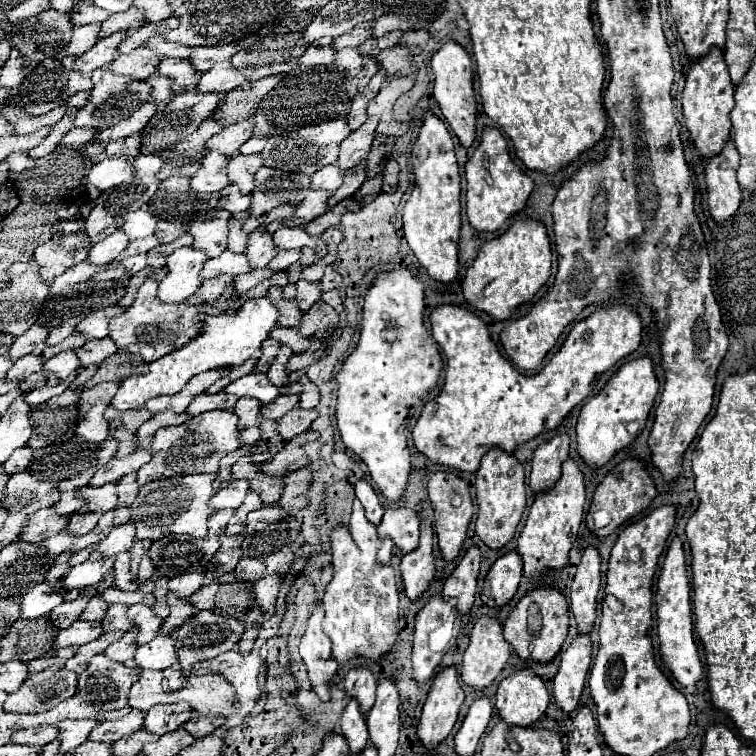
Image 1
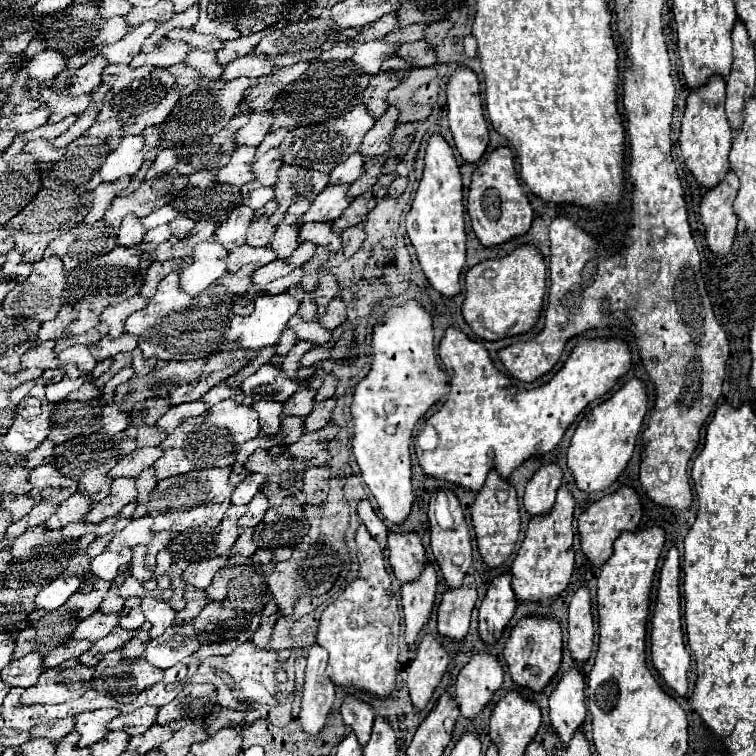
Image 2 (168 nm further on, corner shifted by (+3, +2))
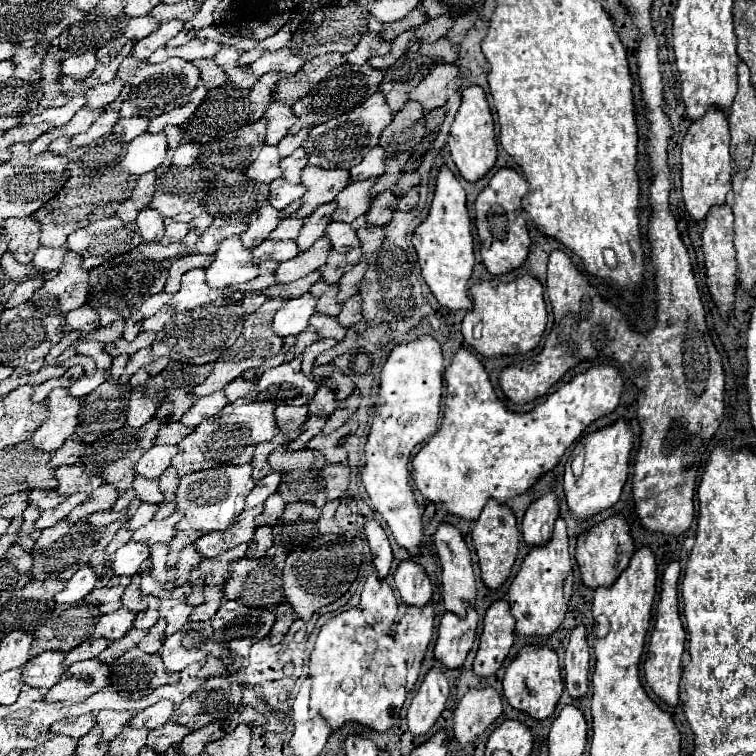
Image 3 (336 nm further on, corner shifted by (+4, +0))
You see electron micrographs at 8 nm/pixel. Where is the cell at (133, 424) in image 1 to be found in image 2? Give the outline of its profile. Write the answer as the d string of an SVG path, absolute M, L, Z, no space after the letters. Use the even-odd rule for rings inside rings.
M156 397L150 401L150 406L144 411L144 425L154 425L160 415L164 415L171 407L168 397Z

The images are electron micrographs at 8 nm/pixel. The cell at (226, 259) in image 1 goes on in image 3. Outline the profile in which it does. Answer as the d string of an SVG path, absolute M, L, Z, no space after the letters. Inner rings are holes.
M285 239L285 241L263 241L251 253L253 253L255 265L259 265L259 263L269 261L269 259L273 259L277 263L289 261L289 259L297 257L301 253L301 249L297 247L295 239Z

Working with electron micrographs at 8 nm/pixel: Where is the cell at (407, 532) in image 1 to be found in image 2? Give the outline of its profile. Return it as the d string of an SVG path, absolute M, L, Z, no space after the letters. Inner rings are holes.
M390 531L388 533L388 561L398 581L412 581L420 575L426 563L426 553L416 531Z

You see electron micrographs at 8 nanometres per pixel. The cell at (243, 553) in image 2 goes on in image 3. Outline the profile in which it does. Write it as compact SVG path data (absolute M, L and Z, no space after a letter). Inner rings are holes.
M259 527L253 535L253 539L249 541L249 549L247 549L247 557L251 559L259 559L265 557L267 549L273 545L273 531L271 527Z

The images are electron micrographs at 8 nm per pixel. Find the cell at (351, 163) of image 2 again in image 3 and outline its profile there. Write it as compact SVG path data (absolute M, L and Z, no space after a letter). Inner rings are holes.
M373 147L363 163L359 163L357 167L351 169L351 181L361 181L361 179L369 179L369 177L381 177L385 171L385 159L387 153L383 147Z

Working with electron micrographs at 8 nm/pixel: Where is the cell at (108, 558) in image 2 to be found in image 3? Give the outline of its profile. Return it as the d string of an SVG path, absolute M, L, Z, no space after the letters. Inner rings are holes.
M129 541L125 547L117 549L111 567L117 575L135 575L141 569L141 563L151 557L151 545Z

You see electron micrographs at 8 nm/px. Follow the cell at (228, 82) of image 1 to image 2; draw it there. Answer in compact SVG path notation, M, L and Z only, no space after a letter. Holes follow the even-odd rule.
M244 55L244 57L238 57L234 61L230 61L226 67L224 67L224 73L220 77L220 81L232 81L236 77L260 77L260 75L266 75L272 71L272 65L262 59L262 57L256 57L256 55Z

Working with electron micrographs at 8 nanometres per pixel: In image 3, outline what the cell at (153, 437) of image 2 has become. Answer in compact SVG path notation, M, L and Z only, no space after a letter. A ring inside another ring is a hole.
M173 421L173 423L167 423L159 429L159 435L157 435L157 443L179 443L183 441L183 437L187 437L187 433L191 433L195 427L187 427L183 425L181 421Z

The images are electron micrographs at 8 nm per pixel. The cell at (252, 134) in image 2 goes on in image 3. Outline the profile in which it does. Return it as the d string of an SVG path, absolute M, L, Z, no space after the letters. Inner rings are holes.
M271 103L271 107L265 113L265 119L267 119L267 143L275 143L275 145L285 135L289 135L289 129L297 121L291 105L283 105L283 103Z

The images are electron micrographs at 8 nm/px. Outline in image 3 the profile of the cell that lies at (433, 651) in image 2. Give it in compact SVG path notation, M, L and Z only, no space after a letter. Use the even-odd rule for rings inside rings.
M431 669L417 695L413 697L409 709L407 709L407 721L409 721L409 731L413 735L425 735L431 731L435 721L445 709L445 701L449 697L449 685L445 675L439 669Z

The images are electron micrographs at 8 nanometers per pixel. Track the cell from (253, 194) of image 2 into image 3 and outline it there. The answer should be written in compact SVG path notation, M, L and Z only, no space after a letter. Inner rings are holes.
M275 179L271 183L271 199L269 199L269 203L275 205L275 207L279 207L279 209L285 209L293 201L301 199L303 193L305 193L303 185L291 185L285 179Z

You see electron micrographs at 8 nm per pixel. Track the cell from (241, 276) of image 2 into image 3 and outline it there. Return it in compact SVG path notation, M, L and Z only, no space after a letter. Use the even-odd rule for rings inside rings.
M267 261L259 265L259 277L253 279L251 283L245 283L243 287L237 287L241 293L255 293L255 291L263 291L271 285L277 285L275 281L275 271L277 271L277 263L275 261Z

